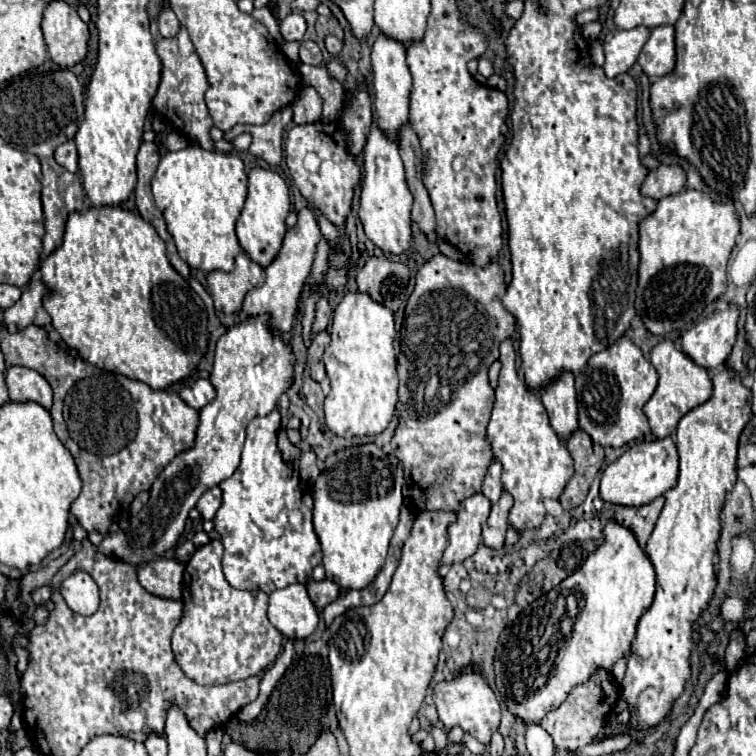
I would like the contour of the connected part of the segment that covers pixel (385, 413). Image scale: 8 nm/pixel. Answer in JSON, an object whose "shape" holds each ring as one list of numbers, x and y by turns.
{"shape":[[346,294,334,310,332,342,324,352,330,394,324,400,326,426,342,438,376,436,386,430,398,402,398,372,394,354,394,316,368,294]]}

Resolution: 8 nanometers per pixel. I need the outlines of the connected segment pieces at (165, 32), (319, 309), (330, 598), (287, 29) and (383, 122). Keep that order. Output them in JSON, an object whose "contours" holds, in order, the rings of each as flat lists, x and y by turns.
{"contours":[[[164,8,160,18,158,18,158,28,160,28,160,34,164,38,174,38,180,30,180,22,176,18,176,14,170,10,170,8]],[[320,298,318,304,316,304,316,320,314,320,314,326,312,326,312,334,318,334,318,332,326,330,331,317,332,310,328,300]],[[308,580,306,582,306,588,308,588,308,594,310,594,310,600,314,602,316,610,322,612,326,604,334,602,340,594,340,586,334,584,332,580,322,580,322,582,316,582,316,580]],[[292,12,280,22,280,32,286,40,302,40,306,34,306,20,302,14]],[[380,34,374,48,372,48,372,72,374,72,374,90,376,90,376,112,378,112,378,122,380,130,388,134,388,138,400,138,400,126,408,124,408,98,410,98,410,88,412,88,412,78,406,66,406,48]]]}

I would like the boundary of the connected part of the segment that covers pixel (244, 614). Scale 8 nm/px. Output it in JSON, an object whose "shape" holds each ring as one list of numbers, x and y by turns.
{"shape":[[212,540,190,556,184,570,184,582,182,582,184,616,172,632,172,652,178,666,190,680,202,686,228,684,234,680,256,676,264,672,278,658,280,648,282,648,282,634,270,624,266,616,268,594,264,594,262,590,248,592,248,590,232,588,222,574,222,552,224,552,222,542]]}

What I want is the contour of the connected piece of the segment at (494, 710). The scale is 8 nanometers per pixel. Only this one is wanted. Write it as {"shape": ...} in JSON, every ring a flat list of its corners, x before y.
{"shape":[[466,668,462,676,454,678,452,682,440,682,434,688,434,704,438,708,440,720,444,726,454,728,460,726,464,732,472,734,478,742,488,744,490,736,498,730,500,724,500,704,488,686,486,678,482,674,476,674,472,668]]}

